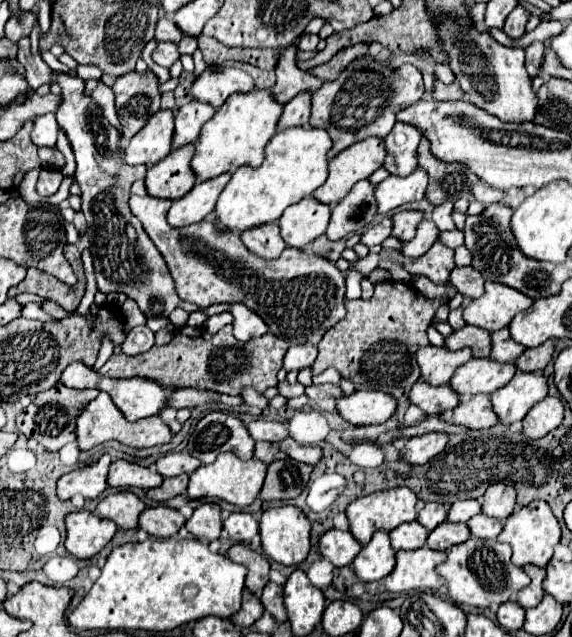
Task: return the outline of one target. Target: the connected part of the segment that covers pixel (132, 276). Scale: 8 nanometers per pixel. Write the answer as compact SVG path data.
M57 73L57 83L63 89L63 103L55 115L59 127L71 141L77 161L75 181L83 191L81 211L87 219L87 237L99 291L105 295L111 291L125 293L139 305L145 317L169 317L177 307L185 309L187 313L199 311L197 305L179 299L165 259L149 235L145 235L143 227L135 223L135 217L127 205L133 181L143 179L147 167L129 167L123 163L123 157L117 151L117 129L107 123L103 109L93 99L83 95L83 79Z

